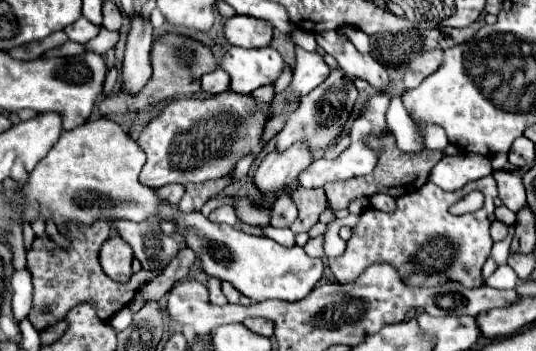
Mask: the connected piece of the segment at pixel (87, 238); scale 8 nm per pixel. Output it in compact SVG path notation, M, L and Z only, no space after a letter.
M97 219L91 225L67 225L69 247L59 247L49 235L35 237L31 249L27 249L27 269L33 275L33 307L29 321L37 331L53 327L63 321L65 315L79 303L95 303L99 319L111 319L119 309L129 305L143 283L155 279L171 259L165 259L157 271L139 271L127 283L109 279L99 265L99 249L109 237L109 221Z

